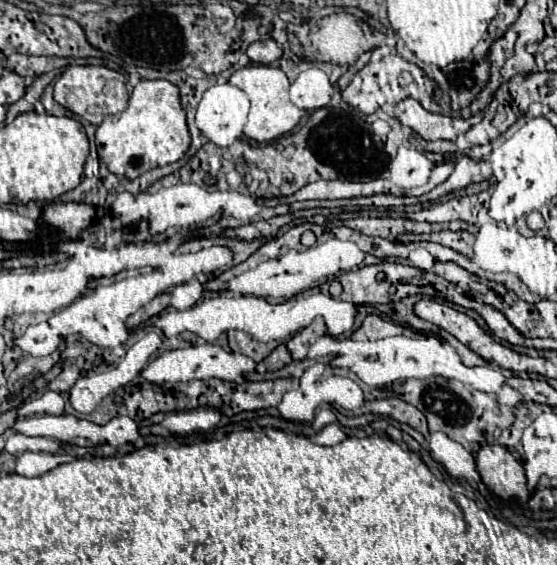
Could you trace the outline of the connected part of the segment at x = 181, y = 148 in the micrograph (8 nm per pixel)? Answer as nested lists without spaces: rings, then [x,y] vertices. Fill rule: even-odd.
[[[142,79],[132,91],[128,109],[102,121],[96,131],[96,147],[98,157],[106,163],[106,167],[128,179],[136,179],[154,167],[178,161],[190,147],[190,133],[186,127],[186,113],[180,105],[178,87],[164,79]]]

